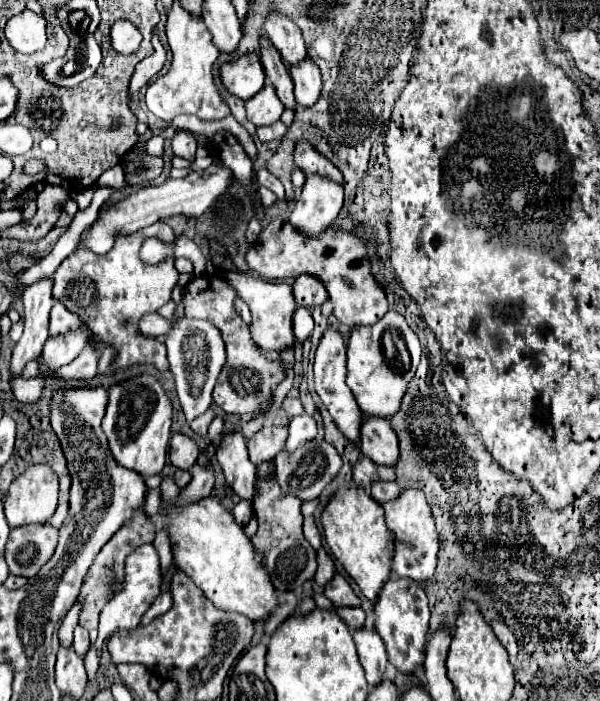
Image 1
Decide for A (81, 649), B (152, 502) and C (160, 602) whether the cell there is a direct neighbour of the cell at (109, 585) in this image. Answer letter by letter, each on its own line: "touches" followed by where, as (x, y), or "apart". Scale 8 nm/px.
A: touches (83, 627)
B: touches (145, 514)
C: apart

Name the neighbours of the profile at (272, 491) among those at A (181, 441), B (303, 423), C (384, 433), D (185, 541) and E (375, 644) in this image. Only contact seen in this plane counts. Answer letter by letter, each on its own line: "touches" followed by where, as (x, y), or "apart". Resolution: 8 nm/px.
A: apart
B: apart
C: apart
D: touches (265, 564)
E: apart

